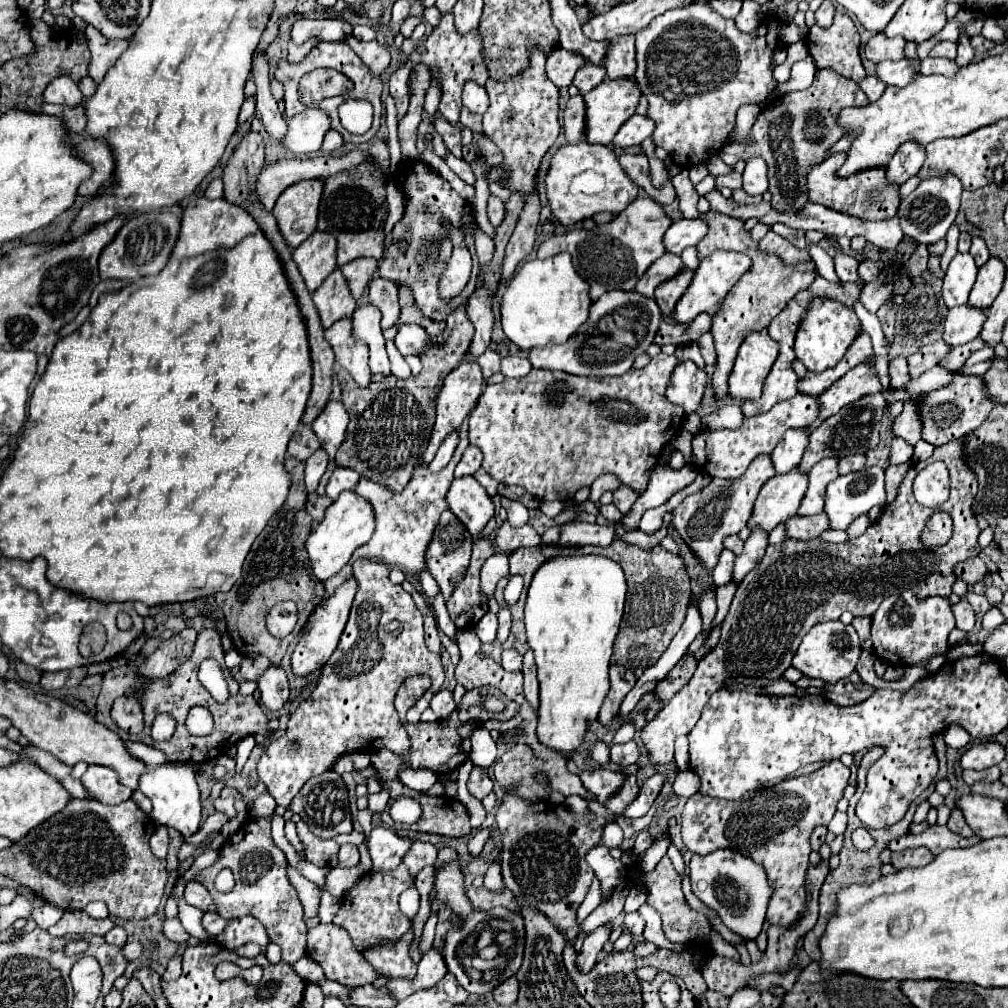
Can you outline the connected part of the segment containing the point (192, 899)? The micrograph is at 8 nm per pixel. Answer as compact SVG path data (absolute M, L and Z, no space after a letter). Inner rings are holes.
M188 881L186 891L184 891L186 903L192 907L198 907L200 911L210 911L210 913L218 913L218 907L212 903L212 897L208 895L208 889L196 881Z

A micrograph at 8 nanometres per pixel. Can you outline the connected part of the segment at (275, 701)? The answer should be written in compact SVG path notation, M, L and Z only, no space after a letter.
M270 665L260 677L258 677L258 691L260 691L260 703L268 709L282 709L288 701L288 679L282 667Z

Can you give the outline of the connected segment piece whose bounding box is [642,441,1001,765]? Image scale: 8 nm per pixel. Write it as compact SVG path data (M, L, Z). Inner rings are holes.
M954 441L950 445L936 447L928 461L910 465L898 487L896 499L882 509L882 517L872 523L864 535L844 543L786 539L778 545L766 547L762 561L738 585L732 607L722 621L718 645L700 659L692 679L666 703L656 719L642 729L642 741L650 751L650 759L658 765L674 759L674 739L692 731L710 695L722 689L728 677L780 679L790 667L804 633L816 623L840 619L844 611L850 611L854 617L872 617L890 593L900 593L902 589L910 589L922 599L930 595L948 597L956 581L952 573L956 563L976 557L981 552L999 563L1001 552L995 542L985 548L978 543L980 529L972 509L976 491L978 479L964 461L964 441ZM932 461L944 461L950 471L950 497L944 503L944 511L954 519L954 533L946 545L926 549L920 543L920 533L928 517L938 509L924 507L914 499L912 481Z

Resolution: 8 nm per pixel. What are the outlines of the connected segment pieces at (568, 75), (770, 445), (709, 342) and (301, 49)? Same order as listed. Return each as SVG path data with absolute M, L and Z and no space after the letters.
M554 49L554 53L550 53L546 61L544 73L558 89L562 89L562 87L570 87L578 65L584 65L584 63L586 61L578 61L574 53L566 53L564 49Z
M796 395L788 401L774 405L768 413L746 417L736 431L718 429L718 431L706 431L706 435L696 435L692 447L692 465L700 467L700 471L710 477L736 479L748 469L748 465L758 455L770 455L778 445L778 441L782 439L782 435L786 433L786 429L806 429L816 421L816 417L818 417L818 397Z
M704 333L698 339L698 347L700 347L700 353L704 357L704 363L706 365L714 365L716 363L716 351L714 351L714 339L712 339L710 333Z
M316 37L308 39L302 45L296 45L294 41L288 41L288 61L300 61L300 59L304 59L316 43L320 43L320 39L316 39Z

